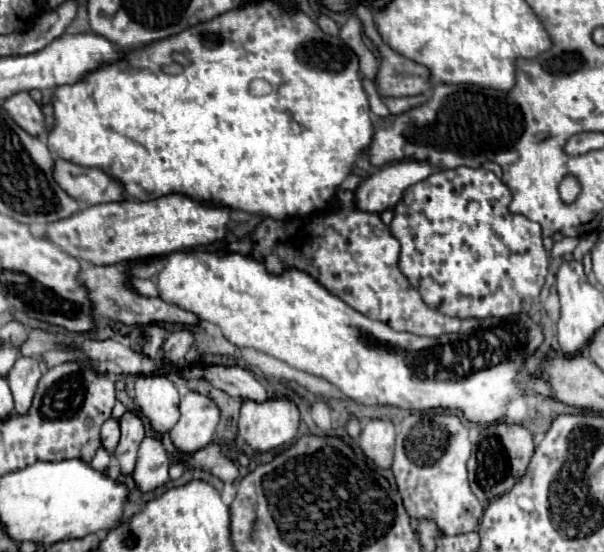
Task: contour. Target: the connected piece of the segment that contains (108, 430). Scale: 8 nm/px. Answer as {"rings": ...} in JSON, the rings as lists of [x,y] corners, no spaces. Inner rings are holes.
{"rings":[[[108,419],[104,425],[102,425],[102,447],[108,451],[108,453],[114,453],[116,445],[118,445],[118,439],[120,439],[120,425],[116,419]]]}

